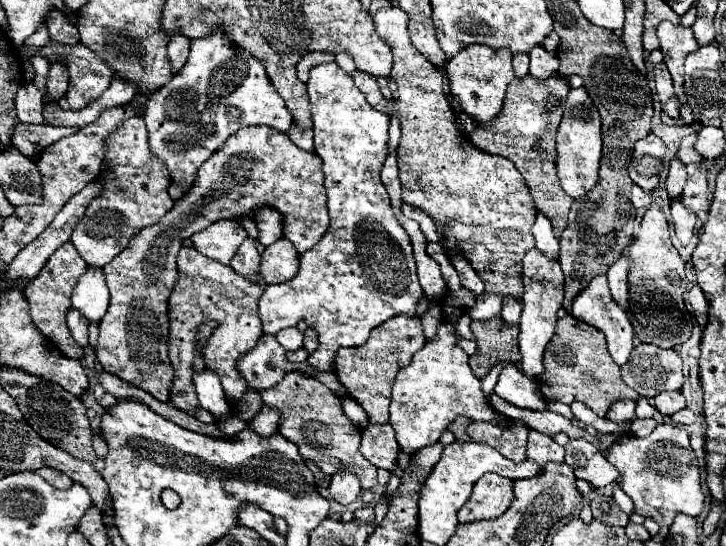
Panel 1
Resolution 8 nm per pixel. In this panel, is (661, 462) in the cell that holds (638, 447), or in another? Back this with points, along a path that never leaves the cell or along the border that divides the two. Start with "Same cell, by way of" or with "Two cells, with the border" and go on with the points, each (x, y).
Same cell, by way of (648, 459)

